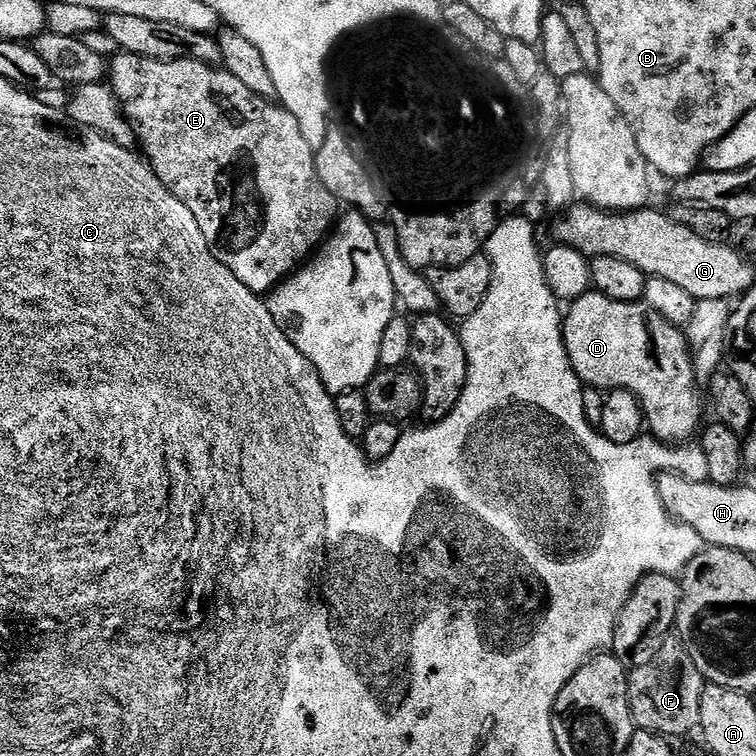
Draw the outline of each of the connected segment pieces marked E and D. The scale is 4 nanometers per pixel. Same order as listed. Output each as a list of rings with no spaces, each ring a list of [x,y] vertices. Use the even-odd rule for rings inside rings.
[[[129,52],[117,54],[110,60],[110,87],[112,93],[124,105],[124,115],[134,130],[139,147],[144,147],[143,155],[146,163],[156,177],[198,218],[198,226],[202,226],[202,234],[206,234],[206,242],[212,247],[212,254],[217,256],[227,268],[234,270],[234,274],[249,290],[257,294],[267,294],[281,283],[289,274],[301,267],[317,251],[318,245],[329,235],[330,229],[338,220],[338,201],[327,192],[326,186],[319,180],[318,170],[315,168],[316,153],[306,142],[306,134],[302,134],[302,126],[298,126],[298,118],[287,112],[279,103],[271,99],[254,94],[244,83],[238,82],[234,74],[225,72],[223,67],[203,64],[197,60],[151,60],[135,56]]]
[[[593,290],[567,305],[562,323],[564,345],[570,362],[589,389],[633,392],[644,408],[647,431],[665,444],[683,445],[701,431],[706,404],[702,399],[701,385],[700,388],[696,385],[698,368],[694,363],[694,353],[688,347],[687,335],[670,322],[666,322],[662,314],[658,314],[643,302],[614,302],[614,298],[606,298],[602,293]]]

